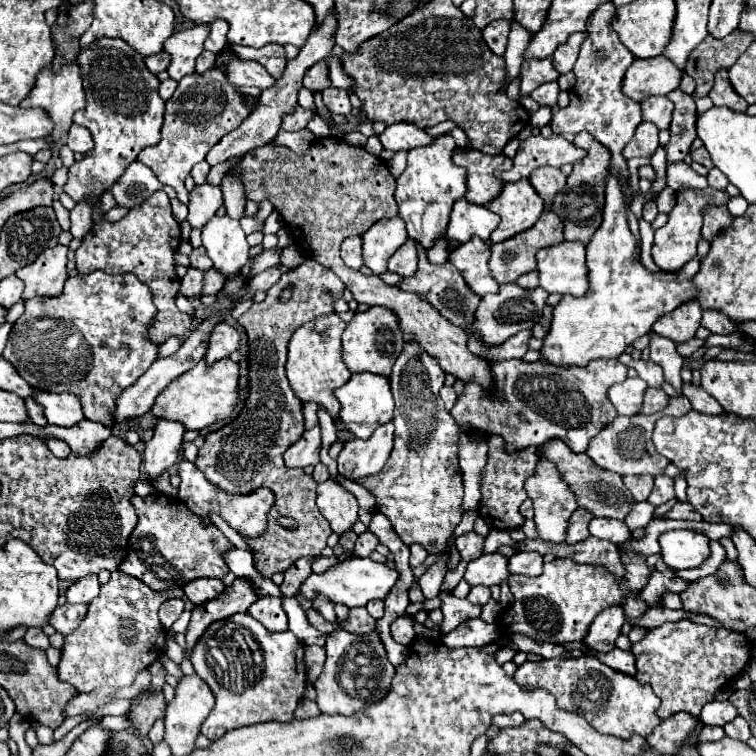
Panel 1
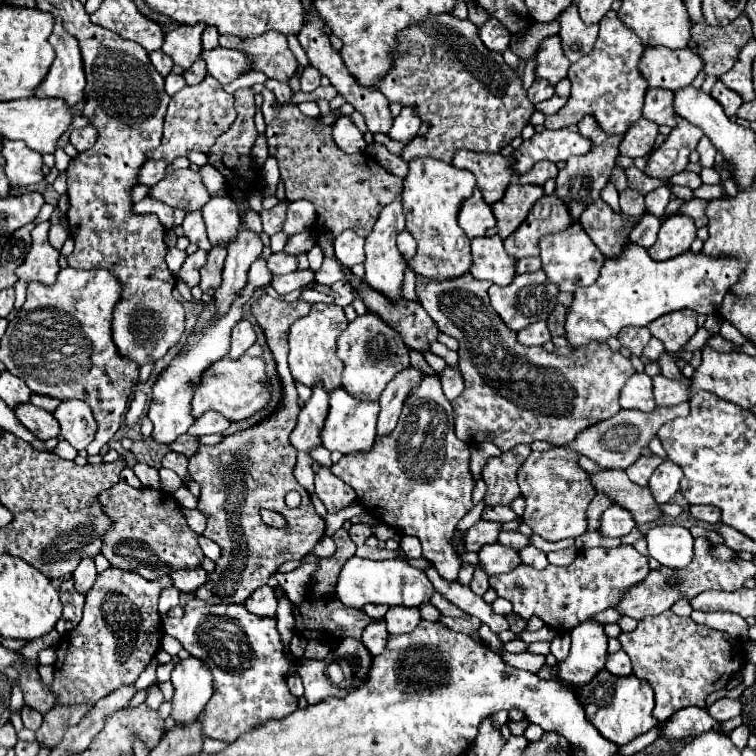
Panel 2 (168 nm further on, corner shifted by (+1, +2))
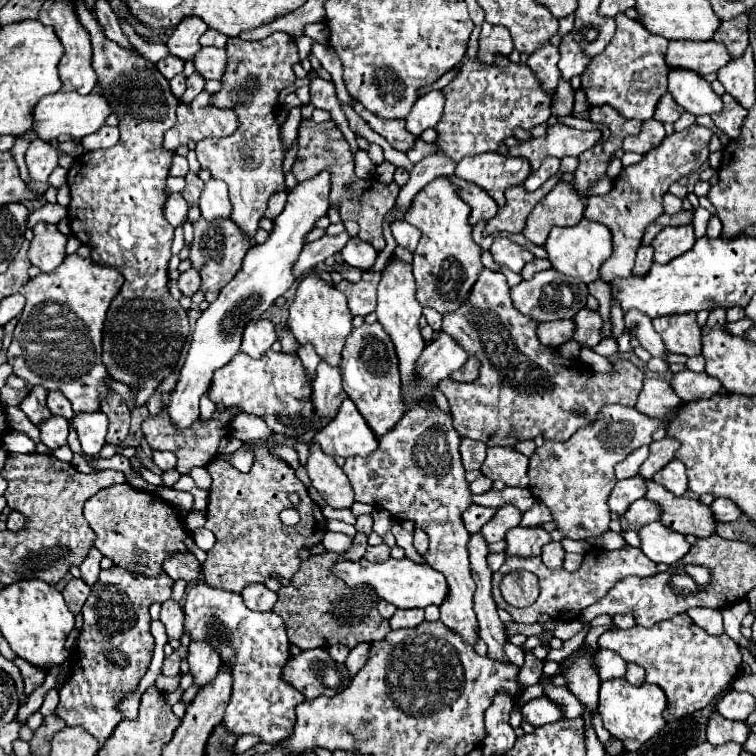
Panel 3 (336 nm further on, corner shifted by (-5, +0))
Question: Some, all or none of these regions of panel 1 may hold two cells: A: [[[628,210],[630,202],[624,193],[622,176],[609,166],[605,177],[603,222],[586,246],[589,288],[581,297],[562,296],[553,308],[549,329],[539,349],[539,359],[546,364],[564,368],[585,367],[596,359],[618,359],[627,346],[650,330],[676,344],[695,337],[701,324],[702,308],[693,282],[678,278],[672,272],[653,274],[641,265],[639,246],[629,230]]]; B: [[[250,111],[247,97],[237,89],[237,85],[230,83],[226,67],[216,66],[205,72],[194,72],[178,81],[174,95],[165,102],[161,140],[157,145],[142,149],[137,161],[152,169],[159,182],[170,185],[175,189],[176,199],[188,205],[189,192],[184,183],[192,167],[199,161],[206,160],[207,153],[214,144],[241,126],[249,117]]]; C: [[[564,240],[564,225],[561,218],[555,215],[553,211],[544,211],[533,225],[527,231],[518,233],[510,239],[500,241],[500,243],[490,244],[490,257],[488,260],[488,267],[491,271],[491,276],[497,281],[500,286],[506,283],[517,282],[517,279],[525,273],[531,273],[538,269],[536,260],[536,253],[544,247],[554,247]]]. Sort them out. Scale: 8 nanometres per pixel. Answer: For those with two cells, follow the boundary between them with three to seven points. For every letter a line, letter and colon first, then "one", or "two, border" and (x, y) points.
A: two, border (695, 298), (684, 300), (670, 312), (663, 314), (651, 326), (652, 329)
B: one
C: one

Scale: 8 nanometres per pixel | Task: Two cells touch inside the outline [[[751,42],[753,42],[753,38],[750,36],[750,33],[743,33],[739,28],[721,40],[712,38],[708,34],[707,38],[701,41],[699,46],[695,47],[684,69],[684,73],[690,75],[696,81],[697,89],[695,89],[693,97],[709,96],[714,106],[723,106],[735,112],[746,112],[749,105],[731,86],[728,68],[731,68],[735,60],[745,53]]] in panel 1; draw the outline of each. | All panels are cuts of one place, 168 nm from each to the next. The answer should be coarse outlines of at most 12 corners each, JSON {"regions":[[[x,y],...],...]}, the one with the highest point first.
{"regions":[[[739,28],[721,40],[708,34],[684,73],[693,97],[708,96],[715,73],[731,68],[751,42]],[[728,68],[715,73],[708,95],[714,106],[746,112],[747,101],[731,86]]]}

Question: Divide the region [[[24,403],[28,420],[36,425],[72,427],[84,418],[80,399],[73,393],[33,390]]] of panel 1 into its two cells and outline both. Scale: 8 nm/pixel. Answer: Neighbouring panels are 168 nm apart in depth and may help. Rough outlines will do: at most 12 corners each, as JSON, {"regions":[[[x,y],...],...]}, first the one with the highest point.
{"regions":[[[33,390],[48,424],[72,427],[84,418],[73,393]],[[32,396],[24,399],[28,420],[48,425],[47,418]]]}

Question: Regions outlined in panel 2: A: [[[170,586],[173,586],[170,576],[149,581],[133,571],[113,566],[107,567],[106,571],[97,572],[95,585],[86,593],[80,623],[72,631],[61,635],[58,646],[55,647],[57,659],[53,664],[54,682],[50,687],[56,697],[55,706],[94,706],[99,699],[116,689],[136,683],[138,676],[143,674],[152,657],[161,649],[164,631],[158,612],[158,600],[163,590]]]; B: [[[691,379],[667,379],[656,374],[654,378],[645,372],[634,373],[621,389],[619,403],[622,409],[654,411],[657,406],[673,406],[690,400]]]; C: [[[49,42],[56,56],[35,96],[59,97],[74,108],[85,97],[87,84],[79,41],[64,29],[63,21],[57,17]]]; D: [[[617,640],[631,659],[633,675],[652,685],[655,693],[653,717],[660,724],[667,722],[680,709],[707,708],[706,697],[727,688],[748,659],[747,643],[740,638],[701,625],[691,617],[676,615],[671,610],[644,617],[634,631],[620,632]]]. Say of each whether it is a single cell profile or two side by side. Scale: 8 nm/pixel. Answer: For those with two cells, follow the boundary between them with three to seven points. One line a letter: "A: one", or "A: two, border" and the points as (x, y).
A: one
B: two, border (653, 378), (652, 391), (656, 406)
C: one
D: one

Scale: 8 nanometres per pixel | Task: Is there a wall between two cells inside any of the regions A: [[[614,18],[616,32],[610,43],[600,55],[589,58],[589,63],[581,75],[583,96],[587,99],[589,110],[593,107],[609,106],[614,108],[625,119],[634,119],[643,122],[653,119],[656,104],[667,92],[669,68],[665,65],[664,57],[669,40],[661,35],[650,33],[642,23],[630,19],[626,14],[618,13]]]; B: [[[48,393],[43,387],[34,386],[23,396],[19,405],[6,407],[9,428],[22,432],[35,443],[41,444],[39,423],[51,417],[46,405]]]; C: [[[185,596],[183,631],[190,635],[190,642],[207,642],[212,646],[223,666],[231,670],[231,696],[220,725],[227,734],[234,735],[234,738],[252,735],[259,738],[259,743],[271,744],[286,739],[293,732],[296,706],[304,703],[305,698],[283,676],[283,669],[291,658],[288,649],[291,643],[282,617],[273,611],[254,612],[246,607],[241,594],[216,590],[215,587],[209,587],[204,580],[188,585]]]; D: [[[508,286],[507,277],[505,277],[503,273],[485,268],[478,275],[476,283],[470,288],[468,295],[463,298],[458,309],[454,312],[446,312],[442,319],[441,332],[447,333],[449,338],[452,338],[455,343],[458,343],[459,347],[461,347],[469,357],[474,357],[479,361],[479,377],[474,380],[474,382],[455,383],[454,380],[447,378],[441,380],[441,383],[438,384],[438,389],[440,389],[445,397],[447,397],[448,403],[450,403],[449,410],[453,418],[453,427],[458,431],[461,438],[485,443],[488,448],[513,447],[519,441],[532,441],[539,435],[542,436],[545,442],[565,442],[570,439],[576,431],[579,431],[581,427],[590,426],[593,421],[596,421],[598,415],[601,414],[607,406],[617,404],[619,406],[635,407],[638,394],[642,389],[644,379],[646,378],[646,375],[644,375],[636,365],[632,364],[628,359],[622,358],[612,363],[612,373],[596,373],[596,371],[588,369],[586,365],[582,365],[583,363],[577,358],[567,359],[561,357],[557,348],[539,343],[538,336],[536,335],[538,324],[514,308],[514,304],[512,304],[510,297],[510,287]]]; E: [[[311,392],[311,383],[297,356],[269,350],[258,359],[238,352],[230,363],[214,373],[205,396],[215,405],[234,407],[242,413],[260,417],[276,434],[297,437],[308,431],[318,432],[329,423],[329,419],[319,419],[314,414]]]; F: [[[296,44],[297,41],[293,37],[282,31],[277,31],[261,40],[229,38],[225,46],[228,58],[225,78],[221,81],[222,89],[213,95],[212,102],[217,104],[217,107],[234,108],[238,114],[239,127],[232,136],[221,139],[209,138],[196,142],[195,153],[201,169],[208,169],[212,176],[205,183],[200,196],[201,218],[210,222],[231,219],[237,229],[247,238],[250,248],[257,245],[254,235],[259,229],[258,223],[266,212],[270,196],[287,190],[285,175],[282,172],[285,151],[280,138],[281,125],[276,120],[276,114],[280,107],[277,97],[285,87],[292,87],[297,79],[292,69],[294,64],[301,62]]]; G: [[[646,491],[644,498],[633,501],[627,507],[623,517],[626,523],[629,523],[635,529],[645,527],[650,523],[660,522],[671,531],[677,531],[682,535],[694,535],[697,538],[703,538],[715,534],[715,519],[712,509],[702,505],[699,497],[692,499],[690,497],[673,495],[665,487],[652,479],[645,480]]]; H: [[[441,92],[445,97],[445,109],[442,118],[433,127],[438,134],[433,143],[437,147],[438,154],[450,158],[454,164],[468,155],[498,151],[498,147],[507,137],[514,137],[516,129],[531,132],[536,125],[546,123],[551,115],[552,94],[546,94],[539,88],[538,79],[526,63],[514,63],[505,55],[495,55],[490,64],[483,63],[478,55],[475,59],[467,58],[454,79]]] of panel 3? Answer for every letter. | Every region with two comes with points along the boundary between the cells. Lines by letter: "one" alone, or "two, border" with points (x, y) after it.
A: one
B: two, border (18, 405), (27, 418), (37, 426)
C: one
D: one
E: one
F: two, border (212, 178), (218, 179), (227, 187), (231, 204), (231, 218)
G: two, border (644, 498), (653, 502), (660, 511), (659, 521)
H: one

